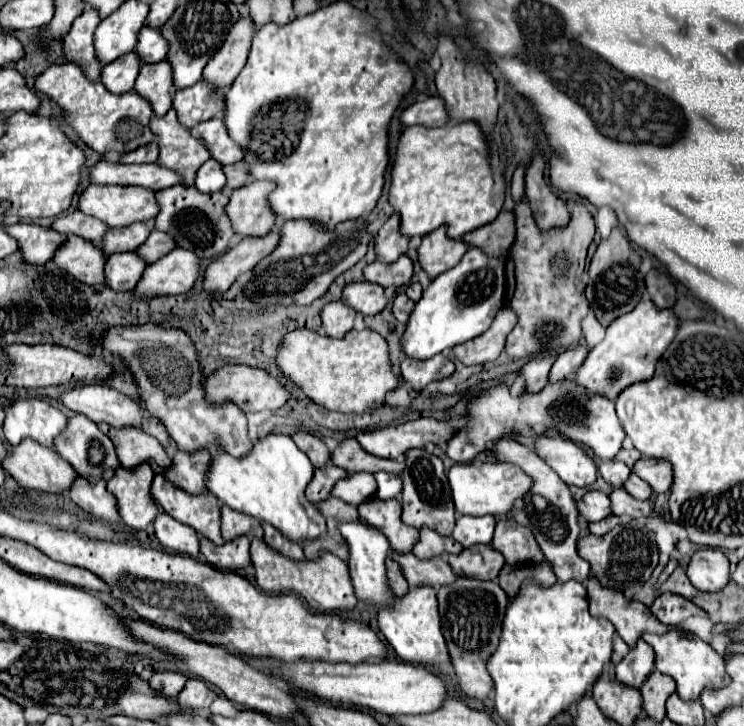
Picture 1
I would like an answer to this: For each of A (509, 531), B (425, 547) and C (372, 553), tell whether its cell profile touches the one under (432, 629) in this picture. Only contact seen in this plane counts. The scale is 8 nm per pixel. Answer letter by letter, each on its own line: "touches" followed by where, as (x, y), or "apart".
A: apart
B: apart
C: touches (386, 604)

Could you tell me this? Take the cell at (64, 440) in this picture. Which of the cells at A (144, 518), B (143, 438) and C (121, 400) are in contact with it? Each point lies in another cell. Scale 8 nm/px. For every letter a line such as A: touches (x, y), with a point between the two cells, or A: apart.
A: touches (113, 472)
B: touches (110, 441)
C: touches (86, 417)

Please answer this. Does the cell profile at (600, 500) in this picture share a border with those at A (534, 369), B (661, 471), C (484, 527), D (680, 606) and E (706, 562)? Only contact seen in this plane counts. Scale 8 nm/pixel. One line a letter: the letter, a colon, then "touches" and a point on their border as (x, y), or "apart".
A: apart
B: apart
C: apart
D: apart
E: apart

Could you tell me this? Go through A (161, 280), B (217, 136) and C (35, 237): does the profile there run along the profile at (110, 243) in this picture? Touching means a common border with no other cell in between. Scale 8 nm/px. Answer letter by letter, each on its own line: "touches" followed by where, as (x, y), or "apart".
A: apart
B: apart
C: apart

